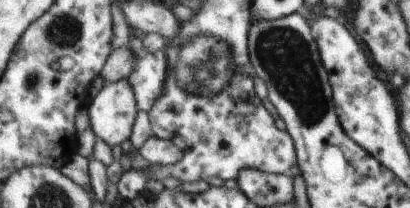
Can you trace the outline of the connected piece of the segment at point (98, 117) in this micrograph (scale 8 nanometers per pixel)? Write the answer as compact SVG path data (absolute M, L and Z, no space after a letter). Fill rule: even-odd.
M131 78L107 83L89 107L96 134L111 148L132 138L141 109Z

